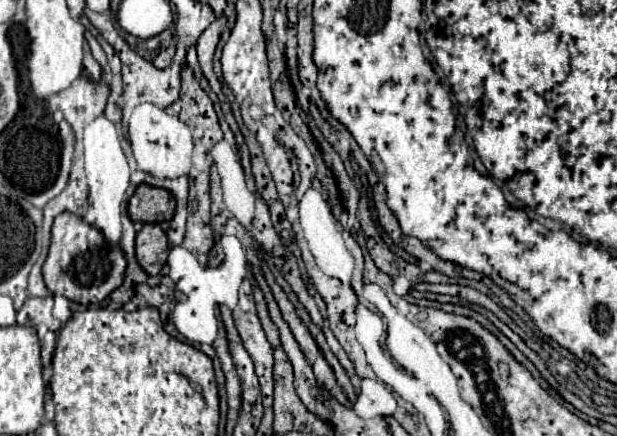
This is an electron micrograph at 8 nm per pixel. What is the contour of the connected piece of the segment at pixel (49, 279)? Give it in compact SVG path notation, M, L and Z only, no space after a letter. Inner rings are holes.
M62 211L52 225L52 243L46 263L42 267L46 287L56 293L64 295L70 301L76 301L84 307L102 303L112 291L116 291L124 283L126 271L126 255L124 251L110 243L100 229L86 223L82 217Z

